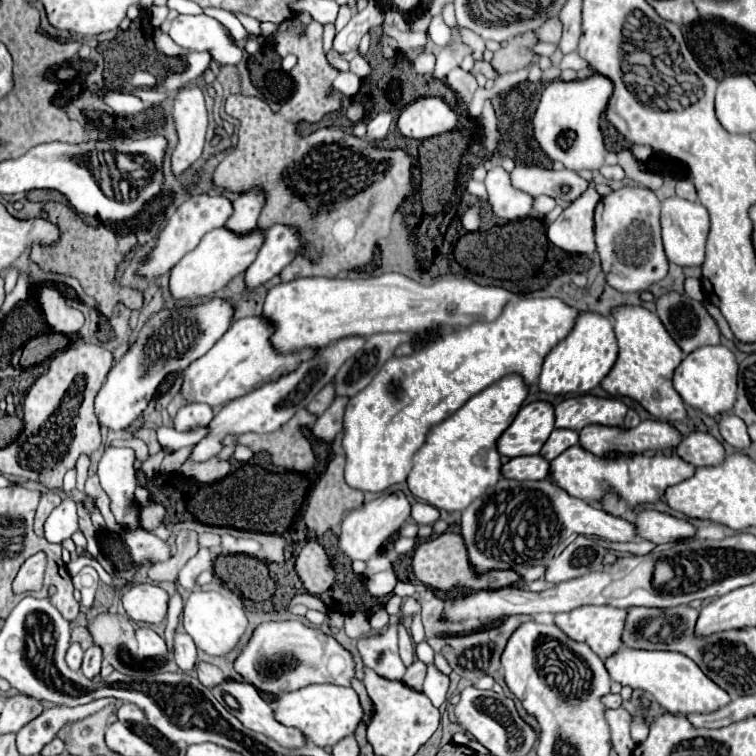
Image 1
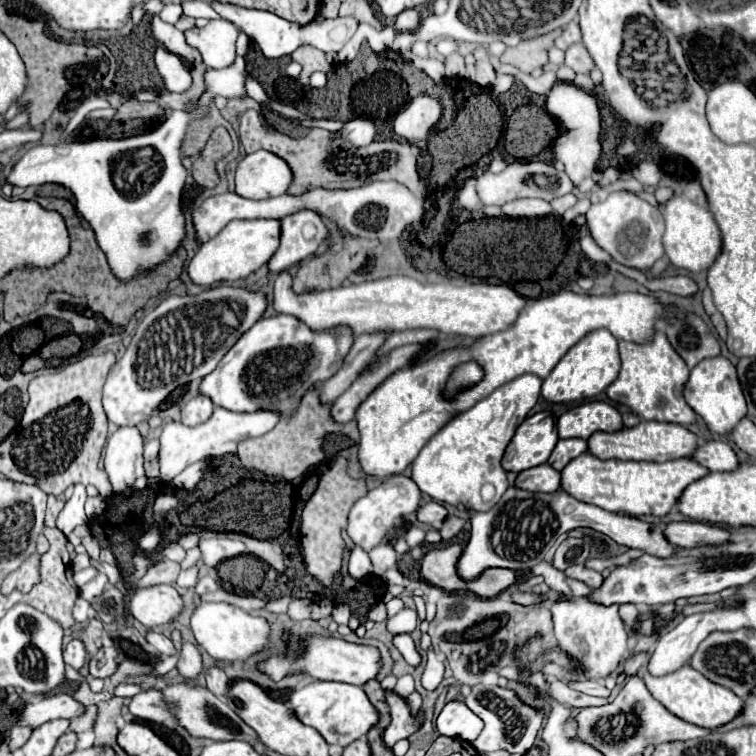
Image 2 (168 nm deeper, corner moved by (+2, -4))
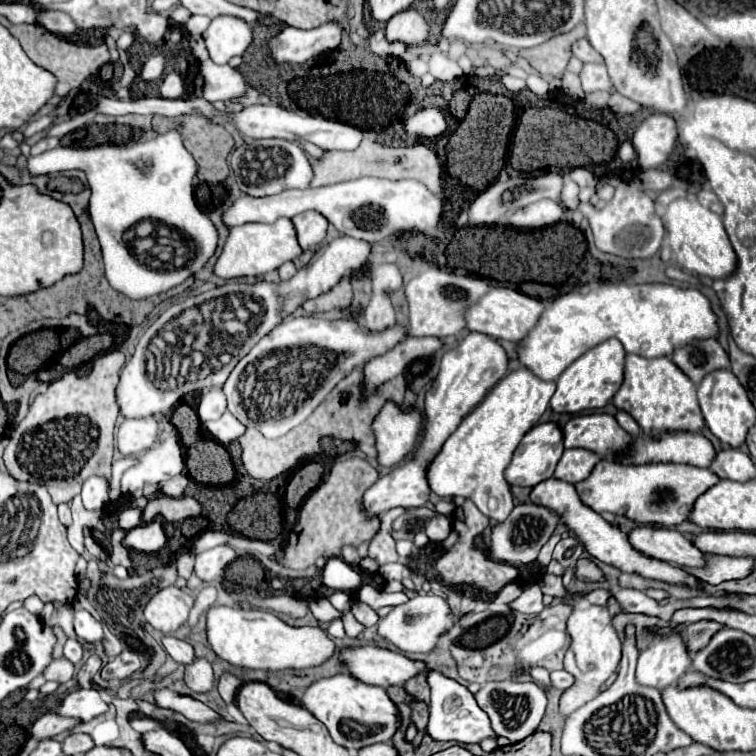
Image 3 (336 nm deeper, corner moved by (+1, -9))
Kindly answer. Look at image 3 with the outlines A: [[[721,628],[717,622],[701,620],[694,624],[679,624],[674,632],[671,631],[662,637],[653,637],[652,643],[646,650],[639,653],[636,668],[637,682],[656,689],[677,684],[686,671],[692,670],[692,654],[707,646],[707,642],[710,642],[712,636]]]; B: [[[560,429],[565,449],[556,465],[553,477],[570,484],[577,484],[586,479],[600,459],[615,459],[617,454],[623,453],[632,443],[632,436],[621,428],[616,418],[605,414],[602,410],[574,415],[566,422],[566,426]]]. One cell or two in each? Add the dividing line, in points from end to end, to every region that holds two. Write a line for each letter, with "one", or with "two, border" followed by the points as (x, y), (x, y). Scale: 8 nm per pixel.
A: two, border (677, 628), (687, 649), (692, 653)
B: two, border (565, 449), (582, 447), (594, 451), (601, 458)

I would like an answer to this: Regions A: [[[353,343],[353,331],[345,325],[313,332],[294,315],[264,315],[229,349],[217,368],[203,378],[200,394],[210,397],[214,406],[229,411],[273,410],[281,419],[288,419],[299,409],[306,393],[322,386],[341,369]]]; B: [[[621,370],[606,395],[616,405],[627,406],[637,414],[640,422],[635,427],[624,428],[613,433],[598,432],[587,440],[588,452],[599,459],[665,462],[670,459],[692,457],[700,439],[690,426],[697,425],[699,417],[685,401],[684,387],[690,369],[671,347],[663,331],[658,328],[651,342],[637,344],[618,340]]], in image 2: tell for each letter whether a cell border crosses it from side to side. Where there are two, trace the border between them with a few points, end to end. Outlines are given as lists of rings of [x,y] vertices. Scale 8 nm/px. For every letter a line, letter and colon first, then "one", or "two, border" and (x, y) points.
A: one
B: two, border (640, 420), (653, 419), (676, 422), (688, 427)

